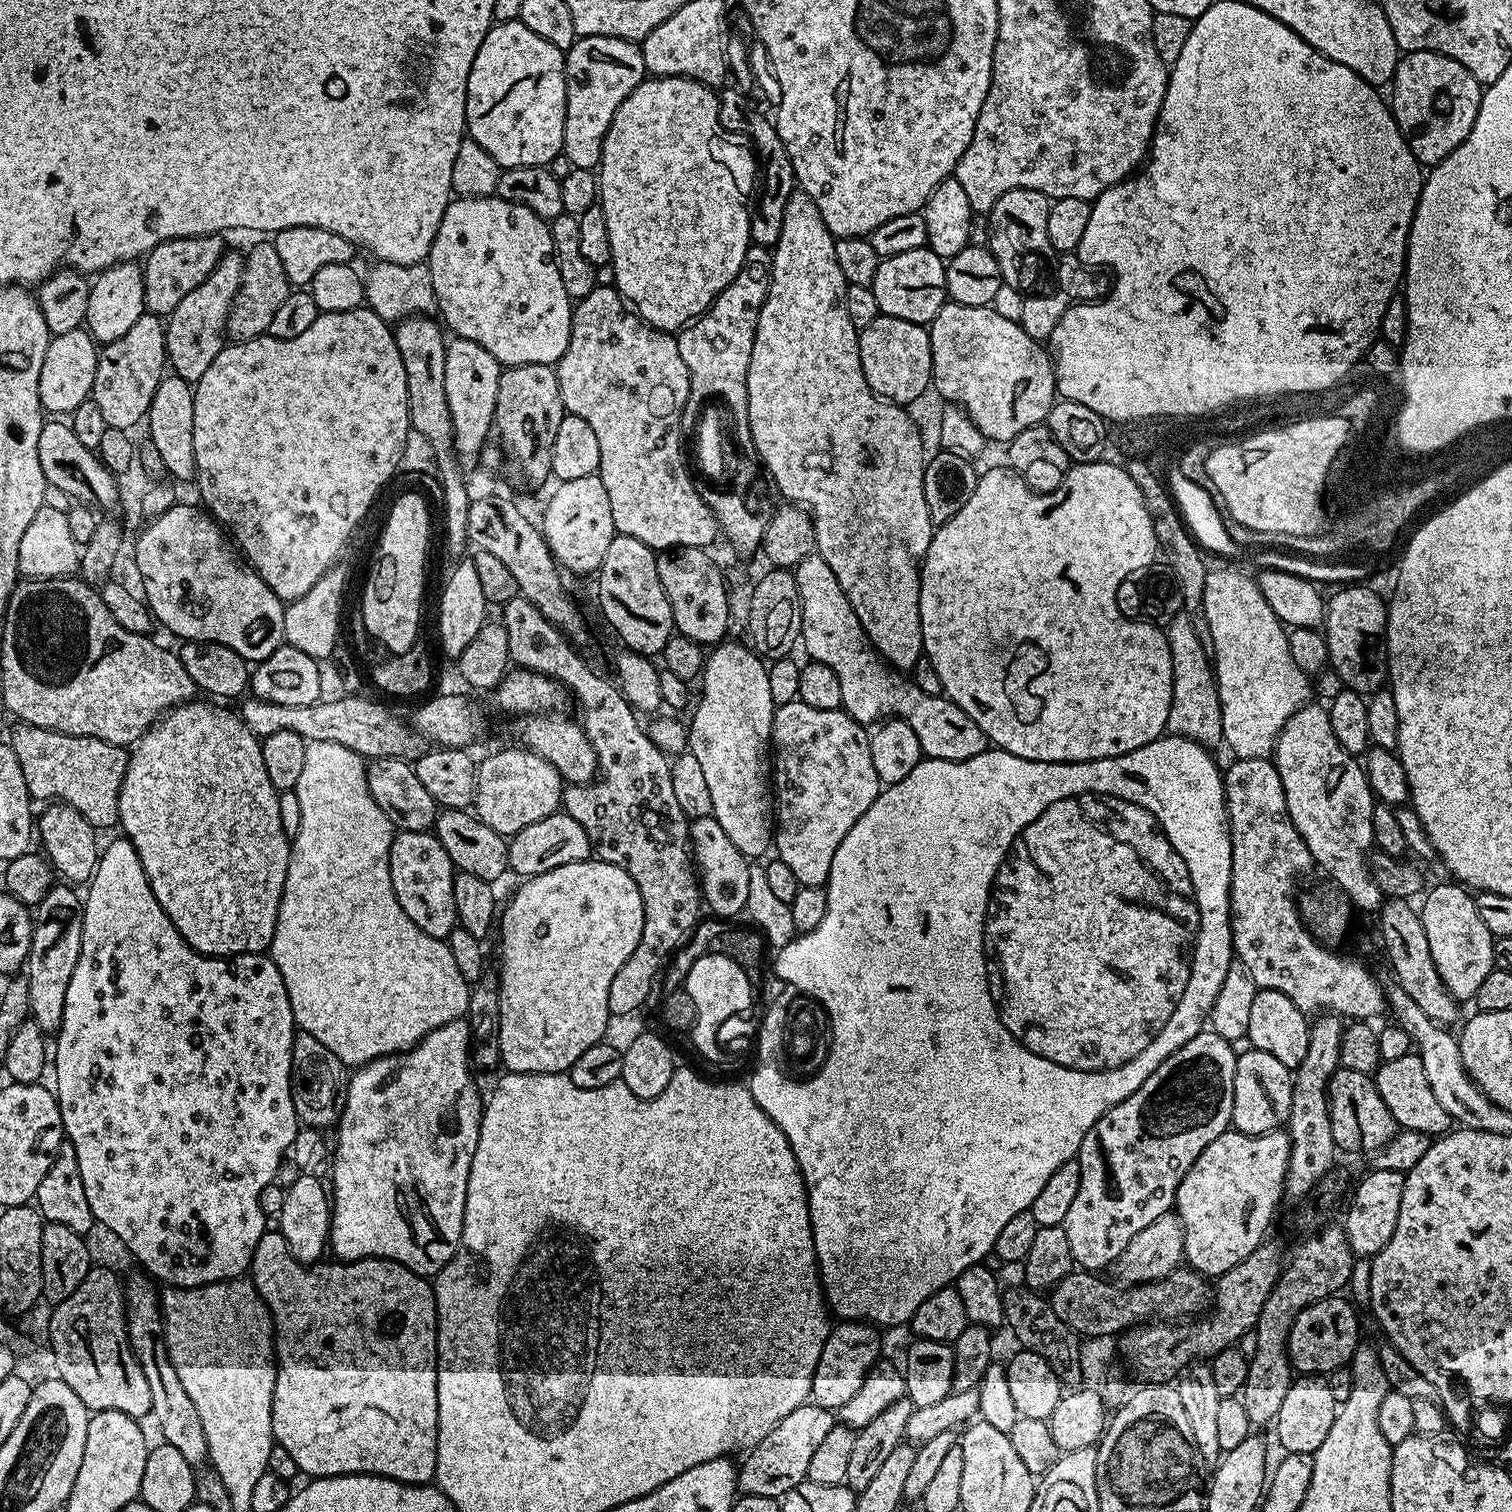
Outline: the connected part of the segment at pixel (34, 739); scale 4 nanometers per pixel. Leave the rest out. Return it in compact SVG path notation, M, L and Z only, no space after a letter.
M23 722L15 725L10 743L22 766L28 794L33 801L69 804L92 823L93 828L116 828L120 811L118 798L126 778L129 749L93 736L71 736Z

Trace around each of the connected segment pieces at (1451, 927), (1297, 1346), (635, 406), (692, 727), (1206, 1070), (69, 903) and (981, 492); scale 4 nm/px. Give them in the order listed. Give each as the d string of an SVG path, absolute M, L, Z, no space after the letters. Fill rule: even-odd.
M1436 882L1433 888L1431 885L1419 901L1422 930L1426 930L1426 942L1430 942L1430 958L1434 958L1434 966L1438 966L1438 974L1446 990L1450 990L1457 1002L1472 1002L1478 994L1478 986L1482 986L1486 974L1492 972L1494 938L1478 914L1475 895L1459 882L1444 883L1448 882Z
M1337 1294L1328 1296L1324 1300L1314 1302L1310 1306L1306 1306L1306 1310L1302 1310L1294 1318L1294 1326L1288 1335L1288 1357L1292 1363L1293 1369L1300 1374L1327 1374L1333 1372L1336 1368L1345 1367L1351 1361L1352 1355L1362 1343L1360 1337L1360 1320L1356 1317L1353 1301L1345 1298L1343 1295Z
M596 287L585 300L579 301L572 309L572 329L570 330L570 342L562 354L562 358L555 365L560 397L564 403L564 411L567 415L583 418L598 438L598 450L602 450L600 459L599 476L602 478L602 486L606 486L606 495L610 498L610 514L614 518L614 526L621 536L638 538L638 542L646 542L654 550L665 548L703 548L718 540L718 525L716 515L706 506L706 502L698 494L698 490L692 481L689 461L686 459L685 449L682 447L682 432L679 425L680 417L684 415L684 407L688 401L690 390L690 378L686 370L686 362L682 362L682 354L678 354L678 342L676 336L670 332L664 332L660 328L654 328L645 320L641 320L623 296L615 287Z
M721 642L707 653L702 681L704 689L696 704L692 724L687 725L688 748L700 767L708 800L712 803L710 815L726 830L730 842L749 858L760 856L774 844L774 784L770 779L770 745L772 723L777 705L770 698L770 678L765 661L757 656L747 643L728 644Z
M1201 1030L1197 1036L1190 1038L1190 1042L1186 1042L1177 1052L1170 1054L1170 1058L1166 1058L1166 1062L1162 1062L1162 1066L1158 1066L1158 1070L1154 1070L1154 1074L1150 1074L1150 1078L1146 1078L1146 1082L1142 1082L1142 1086L1138 1086L1138 1090L1134 1090L1134 1094L1130 1094L1130 1098L1118 1102L1118 1106L1114 1106L1106 1114L1102 1114L1102 1118L1098 1118L1094 1122L1094 1126L1088 1131L1086 1138L1082 1138L1082 1146L1078 1153L1080 1161L1078 1194L1074 1197L1074 1203L1070 1205L1070 1211L1066 1213L1062 1225L1066 1230L1066 1239L1070 1241L1070 1254L1073 1261L1081 1269L1095 1273L1104 1270L1100 1268L1111 1269L1122 1254L1122 1250L1126 1250L1126 1246L1130 1246L1130 1238L1134 1238L1134 1234L1146 1230L1146 1226L1150 1226L1150 1222L1154 1222L1154 1218L1173 1211L1178 1186L1182 1182L1182 1178L1186 1178L1190 1166L1194 1166L1198 1154L1202 1154L1202 1150L1206 1150L1206 1146L1210 1146L1210 1142L1214 1142L1214 1138L1229 1131L1234 1106L1236 1057L1229 1041L1223 1040L1217 1032Z
M64 882L53 883L52 888L46 894L46 898L42 898L42 902L35 905L32 912L32 941L30 942L30 954L28 955L28 963L26 965L26 975L28 985L30 986L30 1016L35 1020L36 1024L45 1032L45 1034L55 1034L60 1031L60 1023L62 1022L62 1014L66 1006L66 989L70 986L70 977L74 975L74 966L78 966L78 954L82 950L82 922L84 921L84 900L82 899L75 887L69 886Z
M1092 462L1091 464L1072 464L1068 475L1064 477L1064 481L1052 492L1034 491L1011 466L990 469L985 476L983 473L977 479L976 485L974 486L974 494L970 494L970 502L966 502L966 506L962 506L962 510L958 510L958 514L954 514L954 518L950 518L945 524L939 525L933 531L930 546L924 551L922 557L922 563L920 565L920 621L922 622L922 638L924 639L924 656L934 666L938 678L942 678L942 686L944 687L943 695L953 700L963 712L970 714L970 718L974 718L974 722L978 722L978 726L988 736L989 741L995 747L1002 749L1004 752L1014 754L1018 758L1041 760L1042 762L1058 762L1059 764L1077 764L1083 760L1114 758L1122 754L1130 754L1130 750L1138 750L1150 742L1159 740L1161 736L1165 735L1168 726L1168 715L1172 709L1172 659L1170 658L1168 637L1157 625L1151 622L1145 622L1143 619L1140 619L1141 621L1131 620L1130 617L1123 616L1120 613L1119 606L1116 605L1116 595L1120 592L1120 583L1131 572L1140 572L1143 568L1150 567L1152 559L1158 556L1158 545L1156 543L1156 535L1154 534L1154 526L1152 525L1150 514L1146 510L1146 502L1142 498L1142 490L1138 490L1135 482L1128 479L1128 473L1122 470L1121 465L1119 468L1116 464L1108 463Z

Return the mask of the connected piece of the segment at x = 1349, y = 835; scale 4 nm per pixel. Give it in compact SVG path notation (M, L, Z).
M1309 702L1292 717L1280 725L1280 737L1276 740L1276 756L1274 763L1282 778L1282 790L1286 794L1286 810L1290 810L1290 818L1298 830L1298 834L1306 842L1315 867L1321 868L1342 891L1357 909L1375 913L1382 903L1380 888L1372 881L1372 874L1366 861L1374 848L1372 838L1372 809L1374 797L1361 761L1351 752L1347 752L1334 738L1334 726L1330 726L1330 714L1322 703Z

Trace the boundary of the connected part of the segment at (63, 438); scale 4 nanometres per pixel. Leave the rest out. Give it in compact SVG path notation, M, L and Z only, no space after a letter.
M56 418L46 420L38 434L38 462L48 484L63 490L72 500L82 504L98 504L104 510L112 510L118 504L118 480L95 454L83 446L69 423Z

